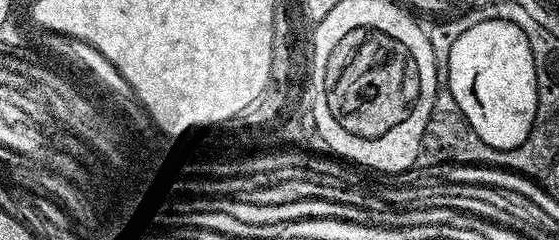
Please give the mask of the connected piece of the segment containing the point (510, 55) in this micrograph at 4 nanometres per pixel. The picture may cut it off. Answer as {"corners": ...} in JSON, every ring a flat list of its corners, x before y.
{"corners":[[497,18,469,27,452,45,448,71,445,87,452,93,457,109,463,113,473,130,480,137,487,137,485,143,489,147,515,145,515,141,525,141,537,115,537,71,531,44,520,25]]}

